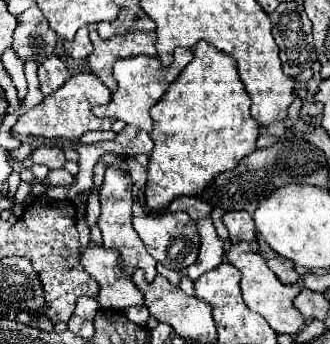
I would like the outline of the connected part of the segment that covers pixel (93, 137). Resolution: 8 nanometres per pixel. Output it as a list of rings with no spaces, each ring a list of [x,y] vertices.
[[[109,130],[109,132],[87,132],[83,138],[81,138],[81,142],[83,144],[97,144],[97,142],[103,142],[103,140],[113,140],[115,138],[115,132],[113,130]]]

